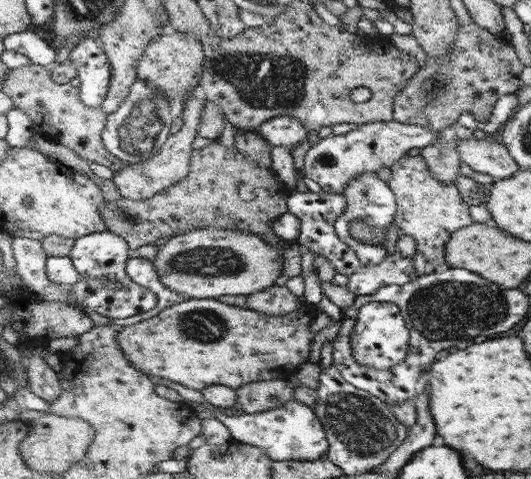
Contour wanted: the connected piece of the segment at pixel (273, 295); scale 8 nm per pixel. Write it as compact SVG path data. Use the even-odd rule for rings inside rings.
M275 285L261 290L260 292L249 294L246 297L248 304L246 309L254 309L260 313L273 316L297 313L300 305L300 297L292 294L286 285Z

